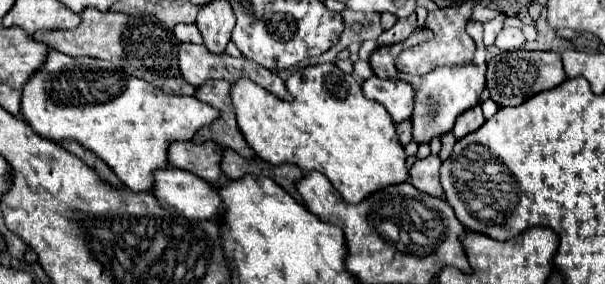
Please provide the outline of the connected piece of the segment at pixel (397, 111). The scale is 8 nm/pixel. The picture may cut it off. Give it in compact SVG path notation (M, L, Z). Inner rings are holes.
M371 76L363 82L363 96L381 102L395 122L403 122L413 112L413 88L403 80L381 80Z

